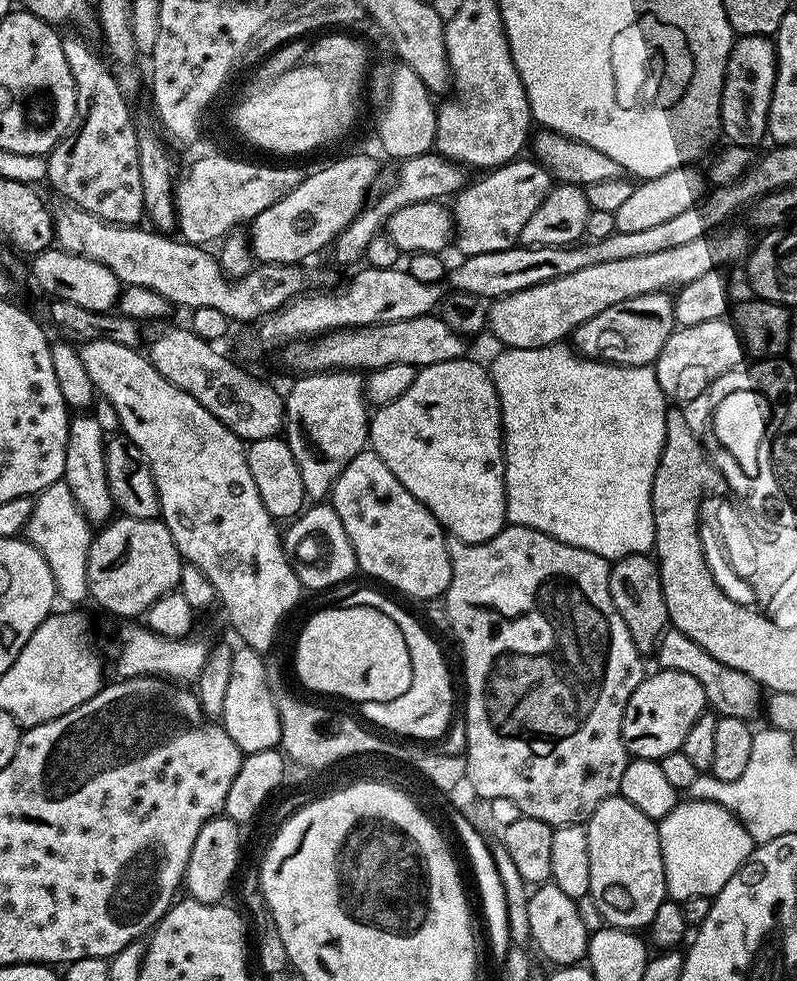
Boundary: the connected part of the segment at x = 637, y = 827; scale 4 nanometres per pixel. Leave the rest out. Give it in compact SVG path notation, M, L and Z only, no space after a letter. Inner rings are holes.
M619 794L606 798L586 821L589 840L588 896L610 911L603 923L613 928L644 930L666 899L664 859L660 853L657 821L646 818L638 806Z

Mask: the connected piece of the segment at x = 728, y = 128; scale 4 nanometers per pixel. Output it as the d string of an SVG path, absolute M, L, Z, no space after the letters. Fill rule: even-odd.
M742 36L733 43L730 50L730 58L726 62L726 74L724 75L724 85L722 86L722 98L720 99L720 130L729 145L737 148L755 149L755 144L760 144L768 136L768 115L770 114L770 98L774 94L774 78L776 77L776 45L767 36Z

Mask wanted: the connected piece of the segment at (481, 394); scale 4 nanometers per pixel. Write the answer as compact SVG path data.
M465 358L438 362L434 366L419 369L414 382L410 382L410 390L406 390L402 398L394 398L394 402L379 405L371 413L368 438L371 451L376 452L378 458L382 458L386 466L390 466L390 474L394 474L394 478L398 478L398 482L402 482L402 486L406 486L406 490L410 490L410 494L414 494L414 498L418 498L418 502L422 502L422 506L426 506L426 510L434 514L434 518L451 539L461 540L467 544L481 544L494 538L506 526L508 511L504 501L504 425L500 422L500 399L489 369L485 365L483 368L482 365L475 364L471 358Z

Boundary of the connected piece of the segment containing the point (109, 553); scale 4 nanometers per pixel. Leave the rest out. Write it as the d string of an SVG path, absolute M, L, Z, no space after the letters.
M120 514L93 535L88 555L88 594L93 601L96 599L98 607L116 616L124 616L120 618L140 618L166 593L177 591L181 567L180 551L163 519L147 520Z

